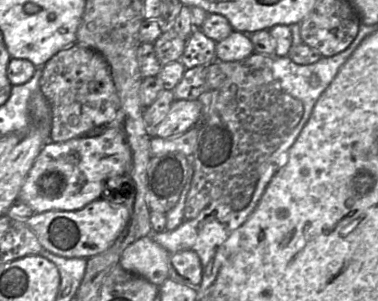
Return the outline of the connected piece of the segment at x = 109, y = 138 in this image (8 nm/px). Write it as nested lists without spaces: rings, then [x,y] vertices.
[[[109,127],[95,137],[48,141],[28,172],[18,199],[30,206],[35,214],[50,210],[79,210],[101,198],[106,180],[126,174],[128,162],[129,150],[121,132],[115,127]]]

